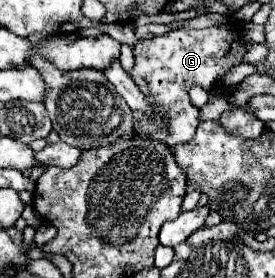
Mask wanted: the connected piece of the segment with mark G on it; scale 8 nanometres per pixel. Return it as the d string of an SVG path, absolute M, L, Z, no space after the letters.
M222 23L222 25L214 25L214 27L206 27L206 29L176 29L176 31L170 31L166 35L160 35L160 37L154 37L148 41L138 41L138 45L134 47L136 65L132 69L132 79L144 91L144 95L148 95L148 99L154 103L154 107L158 111L158 119L146 119L146 115L134 115L134 123L138 123L134 133L150 137L150 139L158 139L158 141L166 143L168 147L190 141L194 137L194 131L196 131L200 119L199 110L190 103L188 89L192 85L200 85L206 91L220 89L224 75L232 67L242 63L242 59L250 47L252 45L244 39L242 27L230 25L230 23Z

